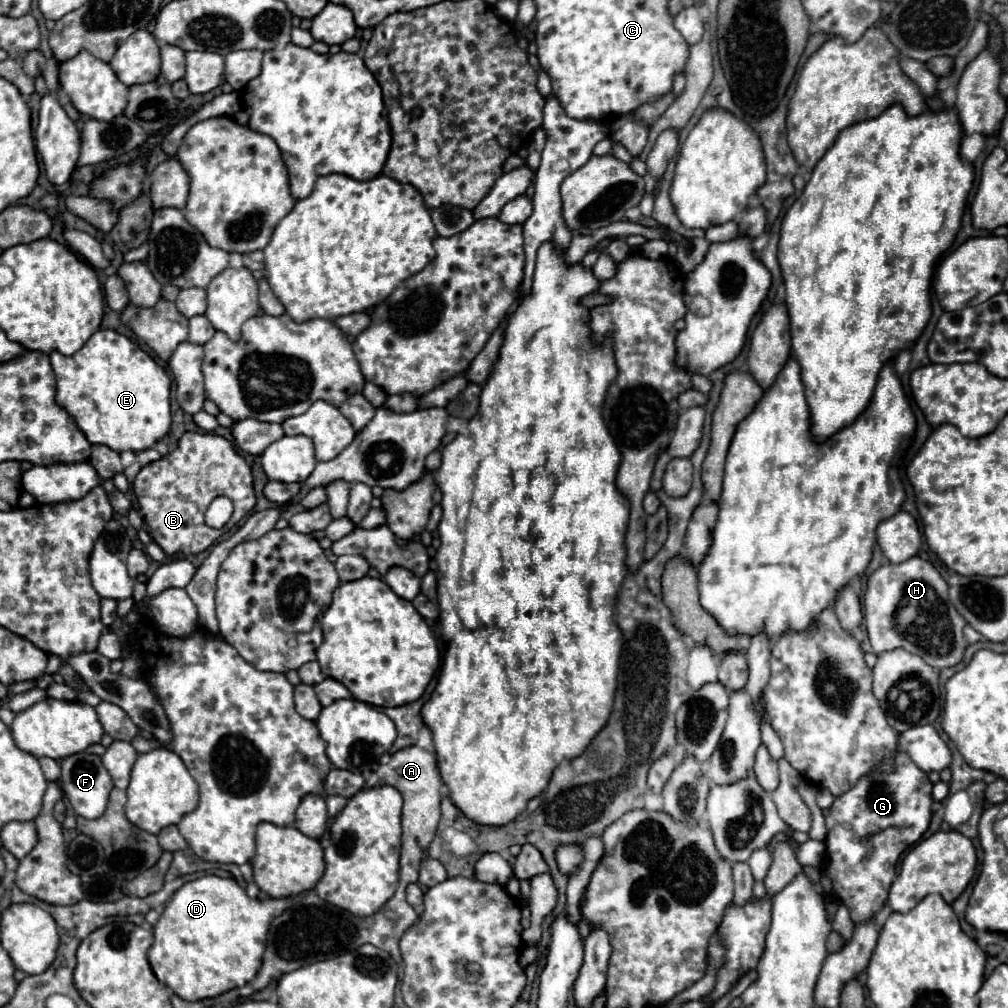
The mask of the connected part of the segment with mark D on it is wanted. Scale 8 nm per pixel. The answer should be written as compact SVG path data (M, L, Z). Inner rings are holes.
M196 878L186 882L168 900L154 926L154 944L148 950L148 962L156 978L182 1000L196 1002L220 996L256 978L266 950L268 928L290 906L290 898L248 898L246 890L234 878Z

